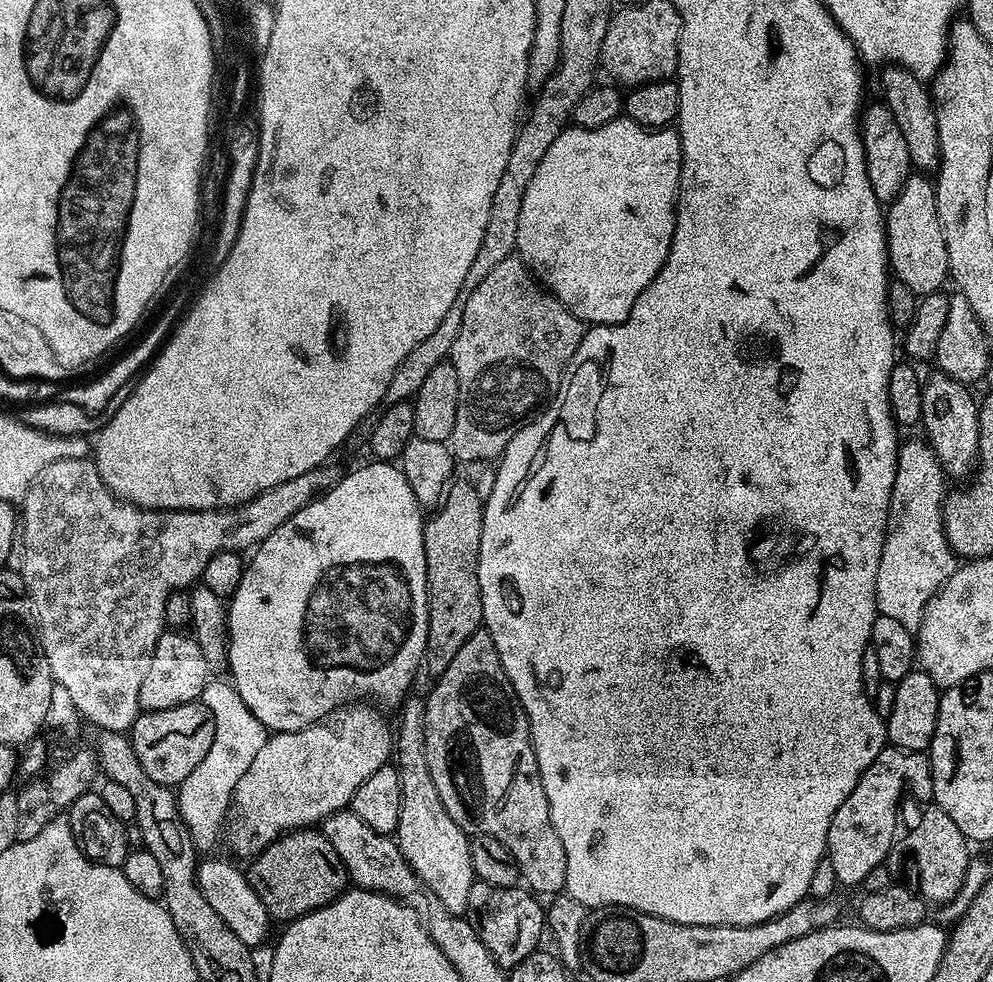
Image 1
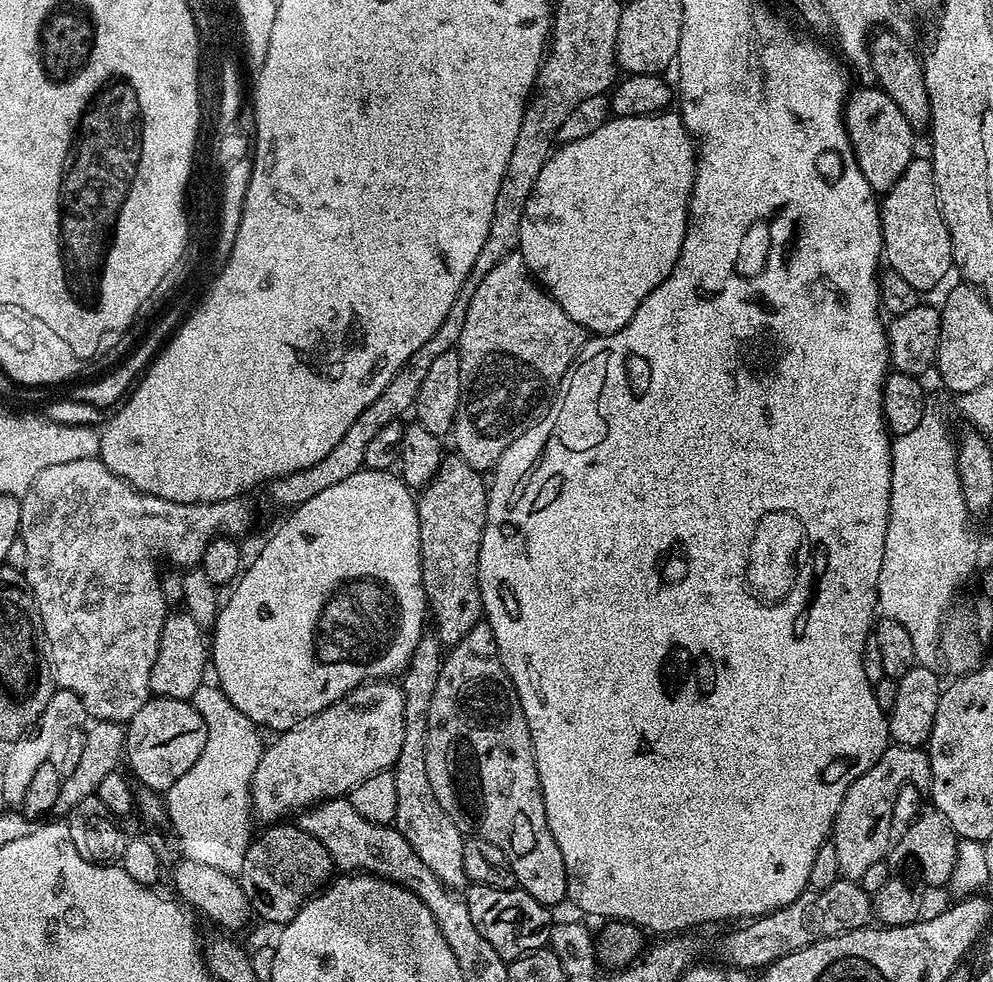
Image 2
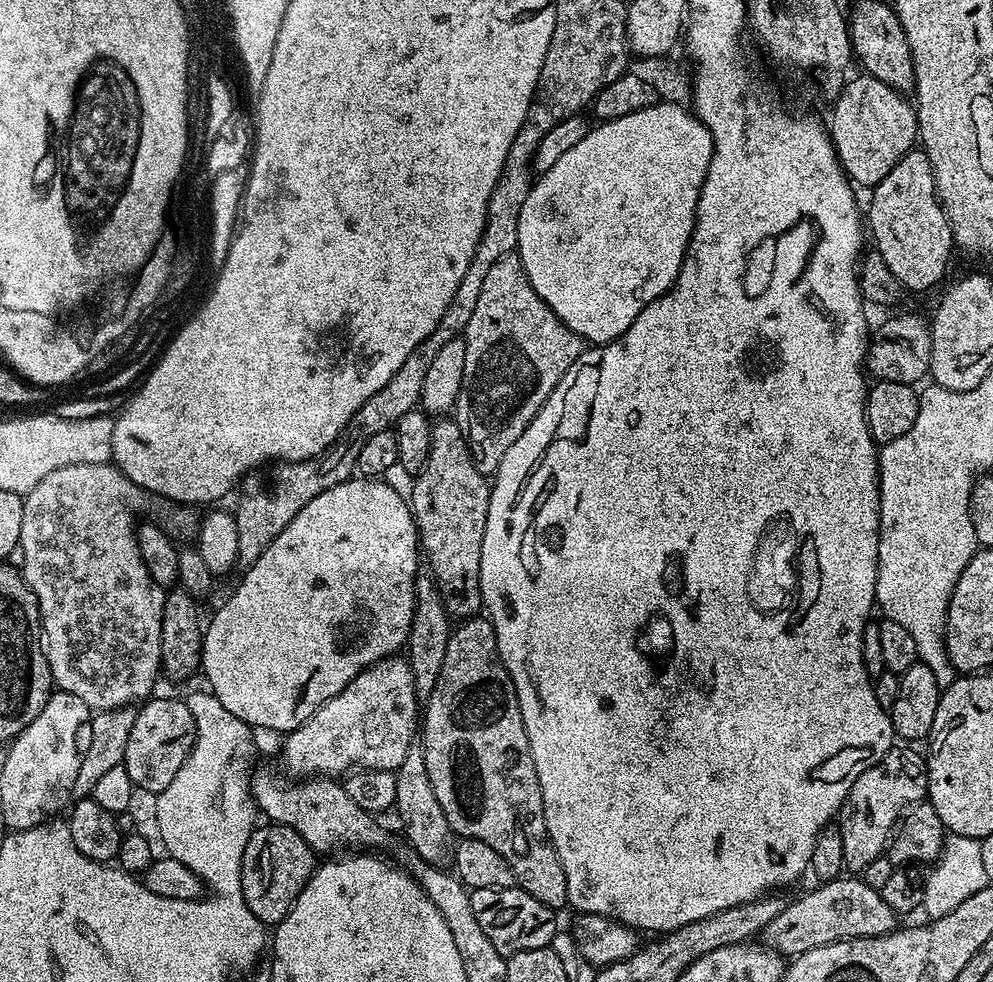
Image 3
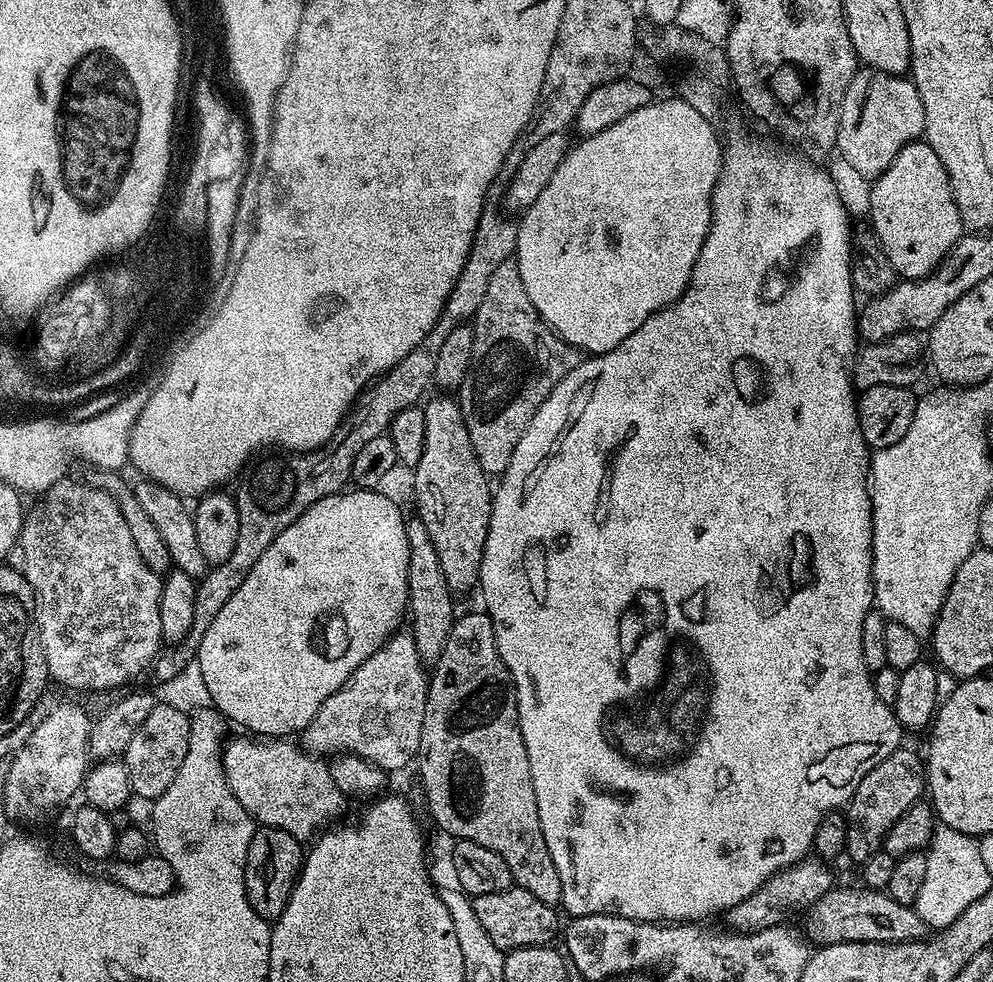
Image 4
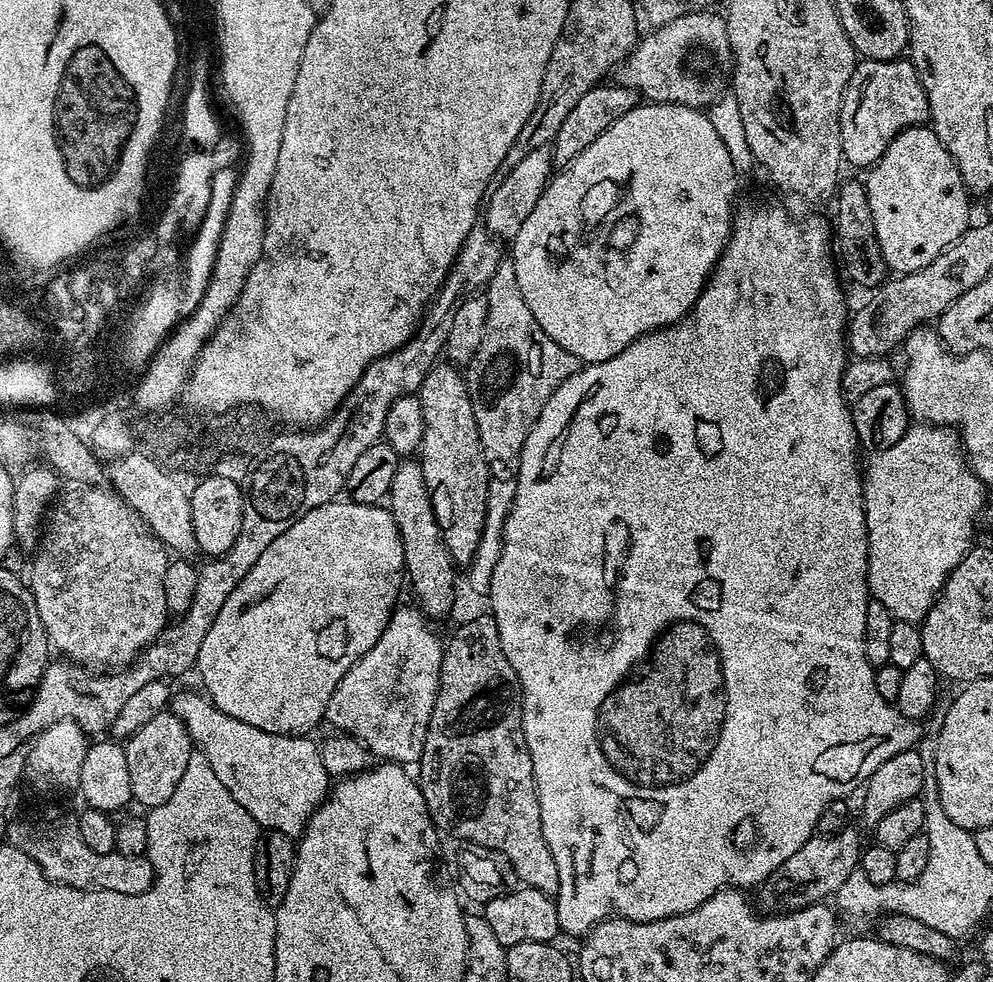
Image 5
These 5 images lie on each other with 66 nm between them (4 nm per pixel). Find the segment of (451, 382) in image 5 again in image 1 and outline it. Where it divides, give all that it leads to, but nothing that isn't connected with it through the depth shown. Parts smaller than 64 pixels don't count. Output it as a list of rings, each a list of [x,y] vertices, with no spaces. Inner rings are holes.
[[[457,479],[448,485],[443,500],[424,526],[426,574],[428,575],[428,637],[422,661],[429,677],[441,676],[454,662],[470,634],[481,631],[482,594],[478,586],[478,554],[484,529],[484,500],[476,488]]]

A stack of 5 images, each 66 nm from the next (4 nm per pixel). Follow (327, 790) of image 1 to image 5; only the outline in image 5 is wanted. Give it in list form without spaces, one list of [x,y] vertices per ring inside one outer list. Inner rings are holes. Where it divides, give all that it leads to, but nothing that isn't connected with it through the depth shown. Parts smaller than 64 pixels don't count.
[[[397,607],[393,612],[382,638],[362,654],[362,658],[338,682],[334,694],[324,711],[324,720],[332,723],[337,733],[353,736],[363,740],[372,751],[373,757],[384,762],[401,766],[412,766],[417,763],[426,746],[426,730],[430,726],[430,714],[438,698],[438,682],[442,670],[445,641],[435,632],[433,621],[420,611],[419,607]]]

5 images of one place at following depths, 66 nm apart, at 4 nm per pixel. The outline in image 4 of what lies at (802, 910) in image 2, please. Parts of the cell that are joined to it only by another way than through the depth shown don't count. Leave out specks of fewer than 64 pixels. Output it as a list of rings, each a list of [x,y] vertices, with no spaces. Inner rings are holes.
[[[860,886],[833,887],[831,892],[812,904],[803,920],[807,939],[812,942],[817,940],[815,943],[820,946],[846,942],[905,944],[911,940],[923,940],[930,932],[928,923],[918,915],[913,905],[894,902],[887,891]]]

